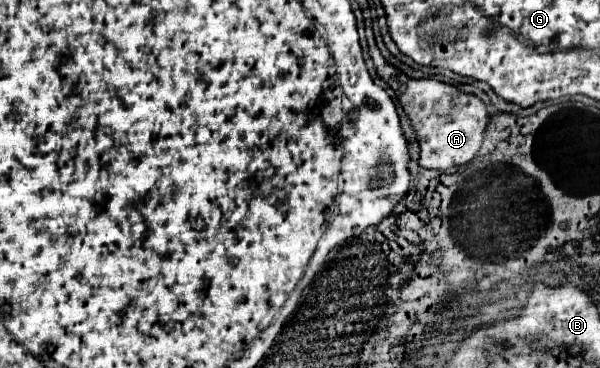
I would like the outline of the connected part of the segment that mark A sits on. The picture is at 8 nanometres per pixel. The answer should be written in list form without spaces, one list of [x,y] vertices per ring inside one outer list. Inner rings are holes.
[[[370,50],[370,56],[374,60],[378,76],[390,84],[390,88],[396,92],[396,98],[400,100],[404,112],[412,120],[412,126],[414,126],[414,132],[416,132],[416,138],[420,144],[418,164],[444,172],[454,166],[472,162],[484,142],[486,130],[492,120],[488,116],[486,104],[478,96],[462,94],[462,92],[458,92],[450,98],[440,98],[440,96],[448,96],[448,94],[438,94],[438,80],[408,78],[396,66],[386,62],[384,56],[380,54],[380,50]]]

